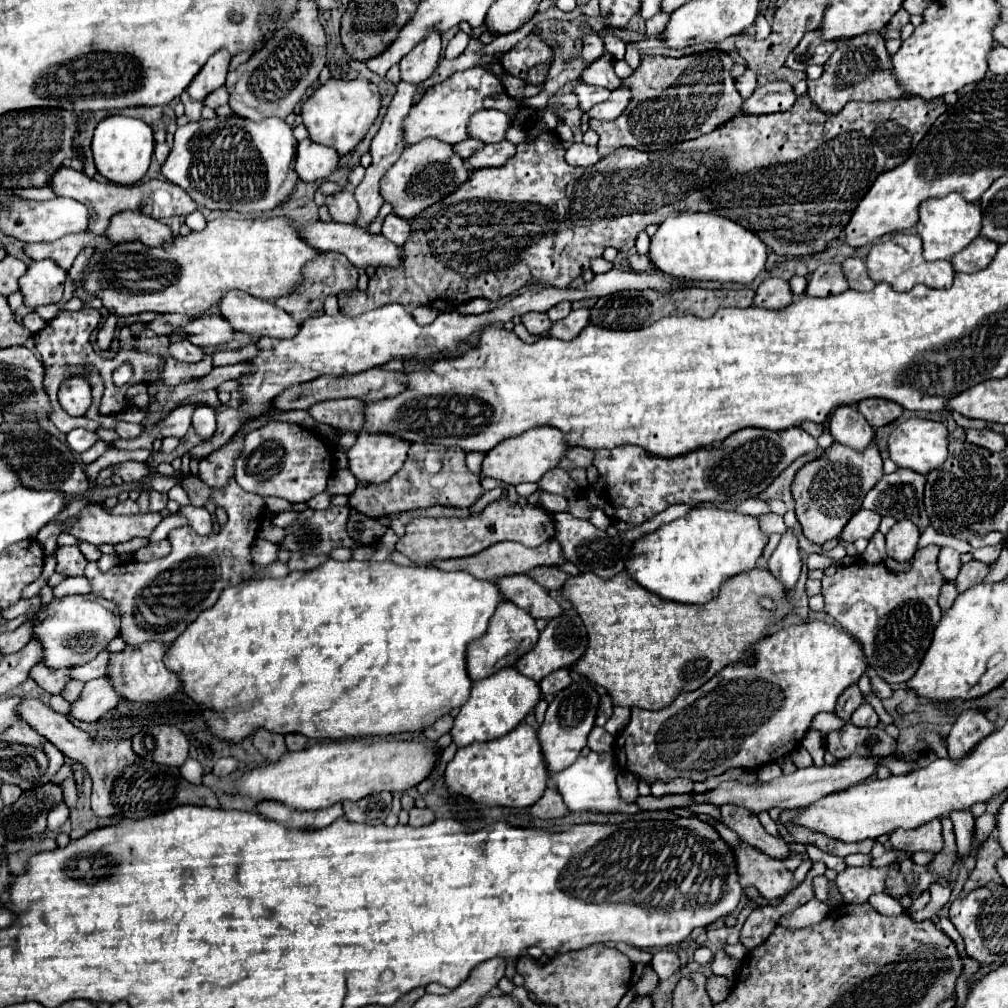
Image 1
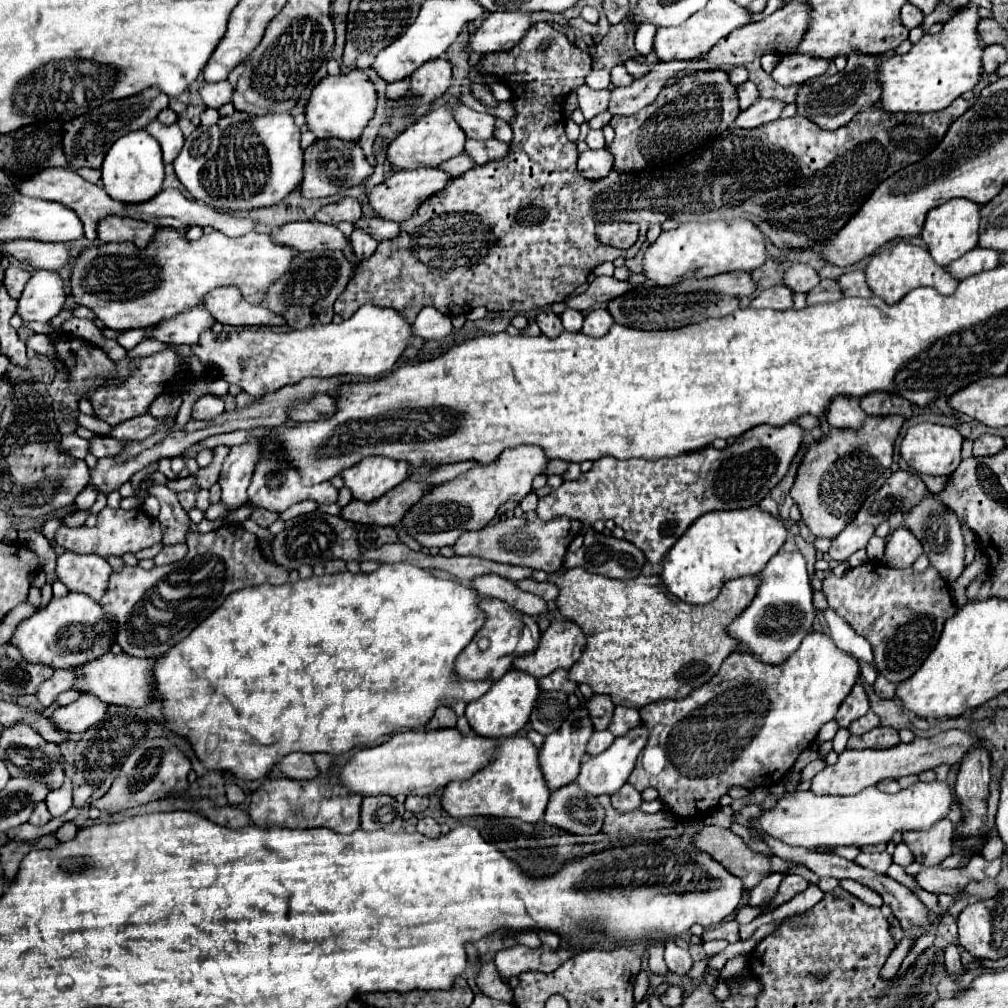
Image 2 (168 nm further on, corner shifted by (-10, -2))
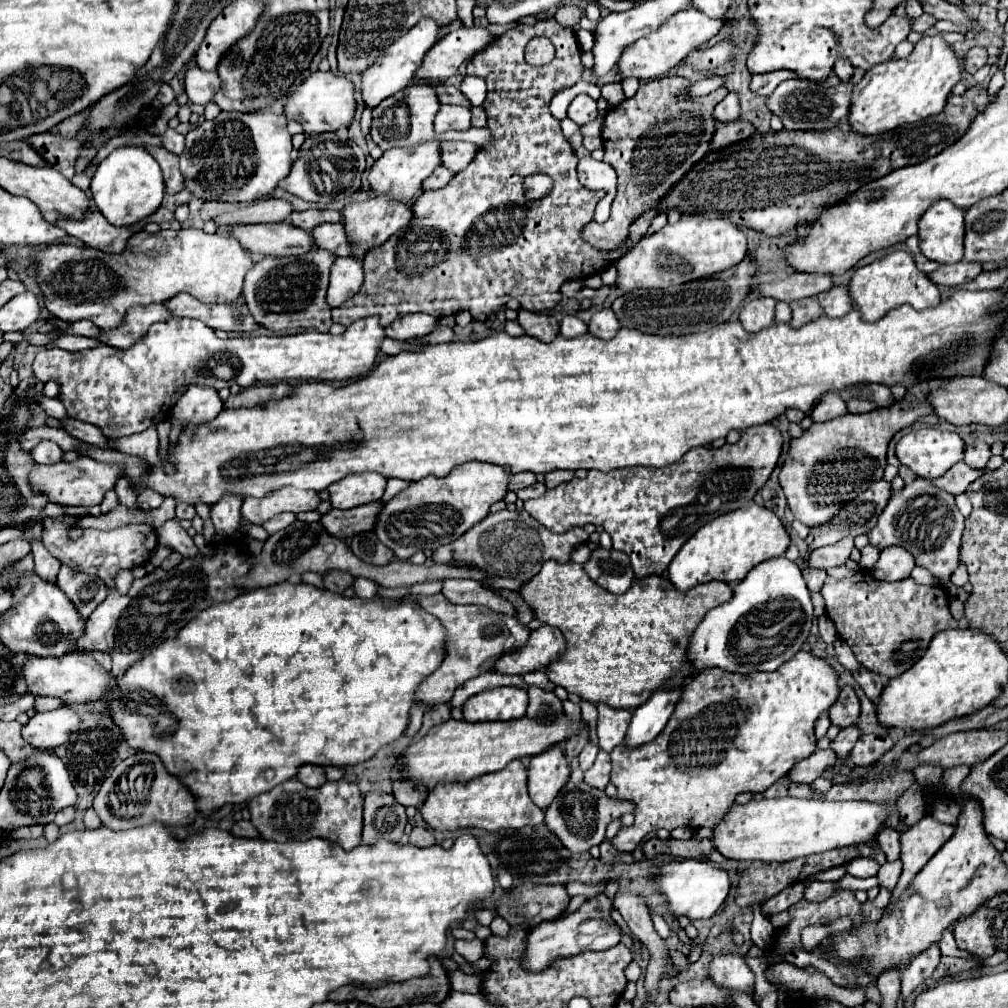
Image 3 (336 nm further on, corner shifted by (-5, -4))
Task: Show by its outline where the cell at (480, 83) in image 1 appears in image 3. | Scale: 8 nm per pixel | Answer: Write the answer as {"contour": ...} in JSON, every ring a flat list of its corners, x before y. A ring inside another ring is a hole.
{"contour":[[436,139,436,141,426,141,426,143,420,143,414,147,394,147,390,151,384,151,384,155,370,169,370,175,368,175,370,187,376,193,388,191,392,197,400,197,400,201,410,201,420,191,422,181,430,173,434,173,436,167,442,165,440,145,442,145,442,141]]}

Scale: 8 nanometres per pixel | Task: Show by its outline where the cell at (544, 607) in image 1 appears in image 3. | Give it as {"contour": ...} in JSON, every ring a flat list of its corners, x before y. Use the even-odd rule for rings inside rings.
{"contour":[[444,579,442,581,442,595,458,605,474,603,474,605,486,605,498,613,516,615,516,609,510,601,500,597,498,591,484,587,482,583,474,579]]}

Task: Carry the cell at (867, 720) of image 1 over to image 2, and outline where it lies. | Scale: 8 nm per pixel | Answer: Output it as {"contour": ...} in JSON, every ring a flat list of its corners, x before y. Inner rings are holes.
{"contour":[[869,711,867,715,855,719,855,721,849,725,849,733,851,733,851,735,863,735,863,733,875,729,875,727,879,727,879,717,877,717,873,711]]}

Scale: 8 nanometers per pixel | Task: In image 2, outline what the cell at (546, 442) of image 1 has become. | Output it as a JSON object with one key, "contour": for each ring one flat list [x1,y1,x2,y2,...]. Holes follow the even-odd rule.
{"contour":[[515,447,503,451,503,455,489,465,475,465,467,473,431,487,399,521,397,529,403,529,421,547,447,547,455,545,463,531,483,529,505,501,521,501,531,493,533,477,543,473,547,457,539,447]]}

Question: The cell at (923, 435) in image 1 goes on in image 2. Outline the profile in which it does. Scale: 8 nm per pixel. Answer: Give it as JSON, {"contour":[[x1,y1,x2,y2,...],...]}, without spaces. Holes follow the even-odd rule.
{"contour":[[919,423,915,427,909,427,901,441,901,457,907,461,907,465,925,475,951,475,955,467,961,463,961,443,963,437,957,429,935,425,935,423]]}

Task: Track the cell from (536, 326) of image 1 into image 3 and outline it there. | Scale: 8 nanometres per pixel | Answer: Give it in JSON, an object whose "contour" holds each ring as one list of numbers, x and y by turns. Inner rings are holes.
{"contour":[[520,309,518,311,518,323,522,325,522,329,528,335,534,335,536,339,540,339,544,343,550,343,560,331,556,319,546,315,546,313,534,313,534,311]]}

